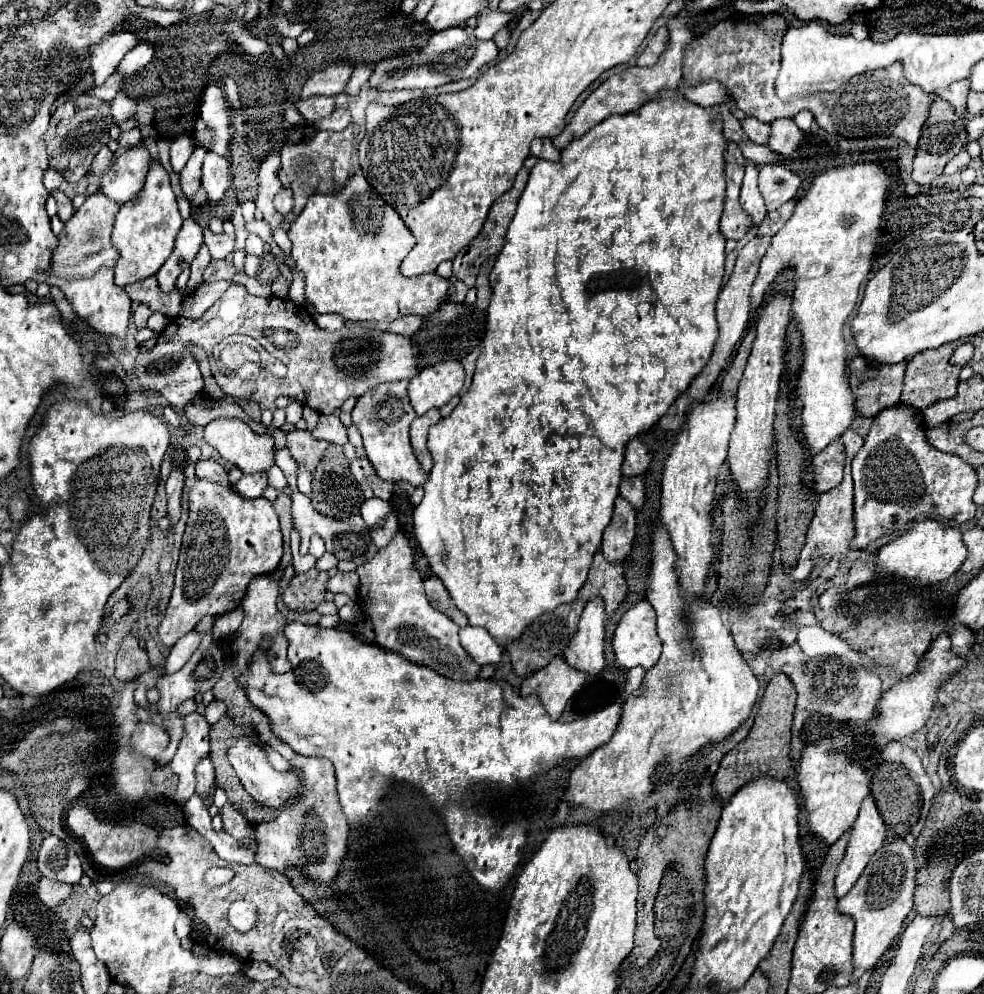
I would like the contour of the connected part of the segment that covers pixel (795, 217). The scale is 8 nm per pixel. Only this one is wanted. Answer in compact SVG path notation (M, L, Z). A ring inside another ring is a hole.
M858 162L850 166L836 166L818 174L806 192L806 196L796 204L790 220L776 232L768 252L760 262L760 272L752 286L752 310L756 310L756 296L764 296L768 286L774 282L782 268L796 268L796 286L794 286L794 304L792 312L800 324L804 338L804 366L798 378L796 394L800 398L800 432L810 448L816 452L826 448L832 440L840 438L856 418L856 396L848 382L848 364L846 364L846 340L842 326L852 314L858 288L872 270L874 250L880 236L880 222L884 216L884 206L890 190L890 174L878 162Z

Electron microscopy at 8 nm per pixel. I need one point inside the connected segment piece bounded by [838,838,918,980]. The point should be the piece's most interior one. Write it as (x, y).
(879, 902)

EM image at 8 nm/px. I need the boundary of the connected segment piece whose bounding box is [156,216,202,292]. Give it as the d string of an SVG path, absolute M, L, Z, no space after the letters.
M190 216L190 218L184 220L184 224L182 224L178 236L176 236L176 244L174 244L170 258L164 262L164 266L156 274L158 286L164 292L174 290L176 278L182 274L184 268L188 268L192 264L200 246L202 246L202 228L198 226L196 218Z

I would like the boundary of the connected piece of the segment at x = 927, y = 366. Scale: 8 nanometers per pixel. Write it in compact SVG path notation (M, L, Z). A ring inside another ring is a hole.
M960 340L944 344L944 348L934 348L932 352L916 354L908 362L908 370L906 370L906 376L904 376L904 388L902 388L900 402L908 404L908 406L914 406L918 410L924 410L924 408L928 408L930 404L934 404L938 400L956 396L959 373L962 366L950 366L948 364L948 360L950 360L952 352L956 350L956 346L960 346Z

